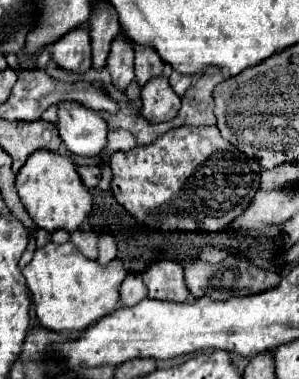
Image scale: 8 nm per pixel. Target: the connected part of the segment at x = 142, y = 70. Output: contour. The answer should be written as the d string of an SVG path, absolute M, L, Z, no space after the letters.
M135 46L135 80L143 88L149 80L163 74L163 62L159 54L147 46Z

